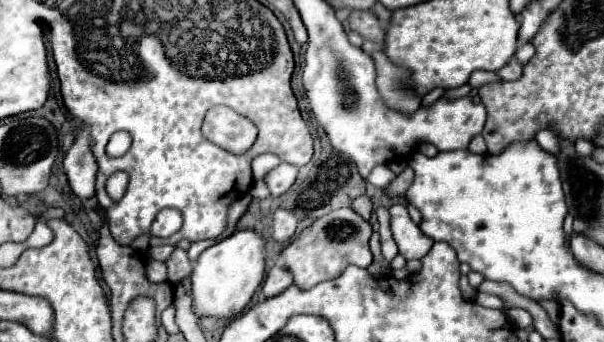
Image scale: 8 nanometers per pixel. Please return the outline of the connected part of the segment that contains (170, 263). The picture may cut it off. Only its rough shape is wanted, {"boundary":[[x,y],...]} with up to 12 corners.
{"boundary":[[182,248],[166,260],[168,280],[178,284],[190,276],[192,262]]}

